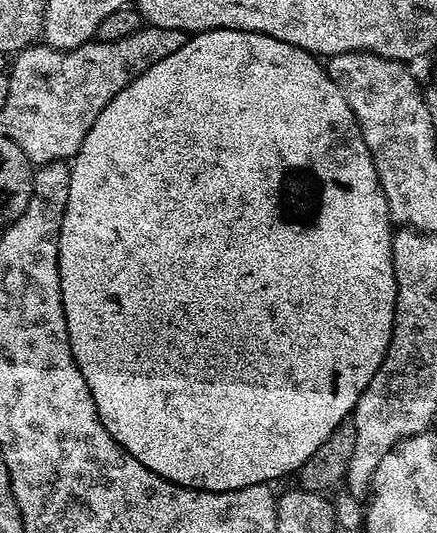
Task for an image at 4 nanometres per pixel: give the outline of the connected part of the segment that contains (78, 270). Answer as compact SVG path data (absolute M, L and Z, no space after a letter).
M216 28L212 31L199 31L186 38L183 49L175 49L175 53L163 57L163 61L155 61L151 69L139 73L127 89L115 93L111 101L95 117L95 125L83 137L83 145L79 145L76 155L71 160L69 169L71 185L67 193L67 209L63 213L61 236L57 242L57 264L61 278L61 300L63 313L67 317L67 333L71 341L71 353L79 365L79 373L83 373L83 381L87 381L87 389L91 389L91 397L95 401L95 409L111 437L135 461L139 461L151 473L163 477L172 483L184 487L195 487L199 491L230 491L243 489L260 483L272 484L273 479L281 479L284 475L292 476L331 437L331 433L352 416L353 406L359 401L363 389L371 385L371 377L383 365L383 357L391 345L393 322L397 308L397 282L393 268L393 237L394 228L389 218L387 197L381 188L381 178L377 175L375 161L367 149L367 141L363 141L363 133L357 124L355 113L351 113L351 105L347 105L347 97L335 85L330 77L326 64L311 51L291 45L287 41L279 41L275 37L265 35L261 31L236 31L235 29Z

